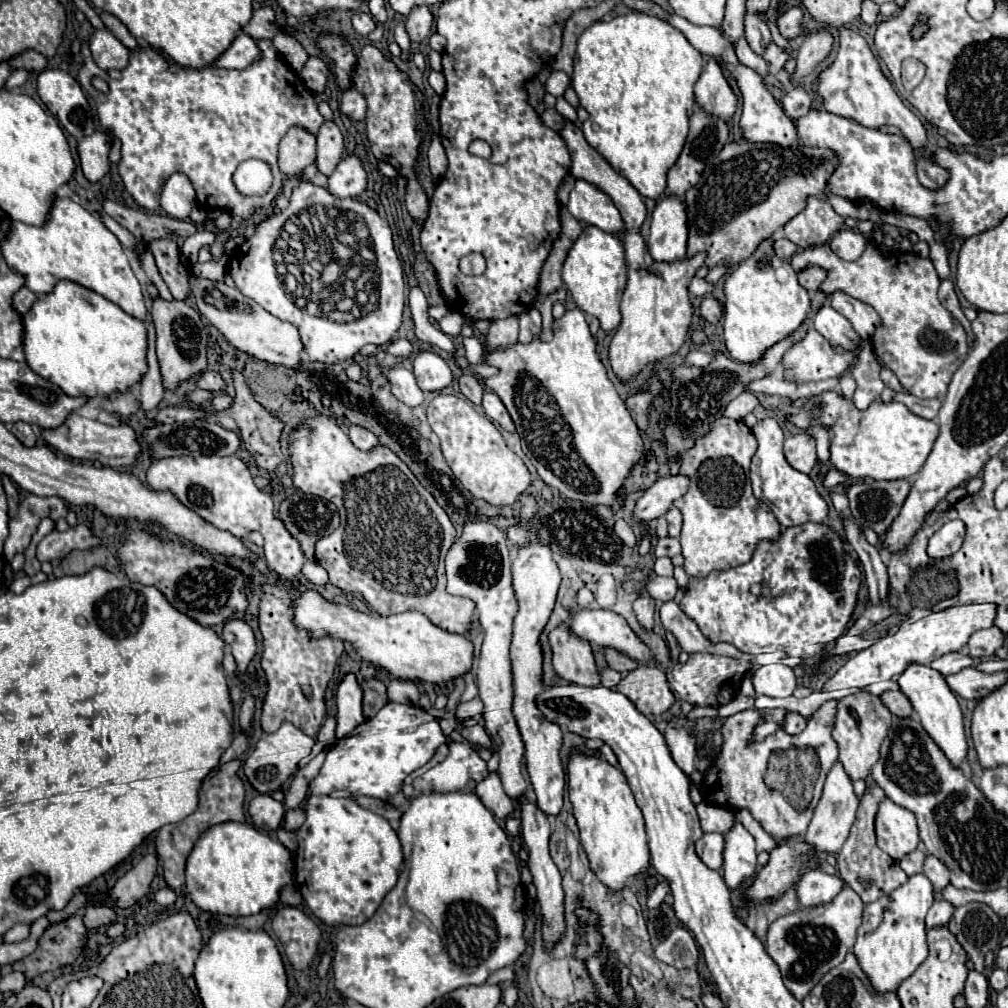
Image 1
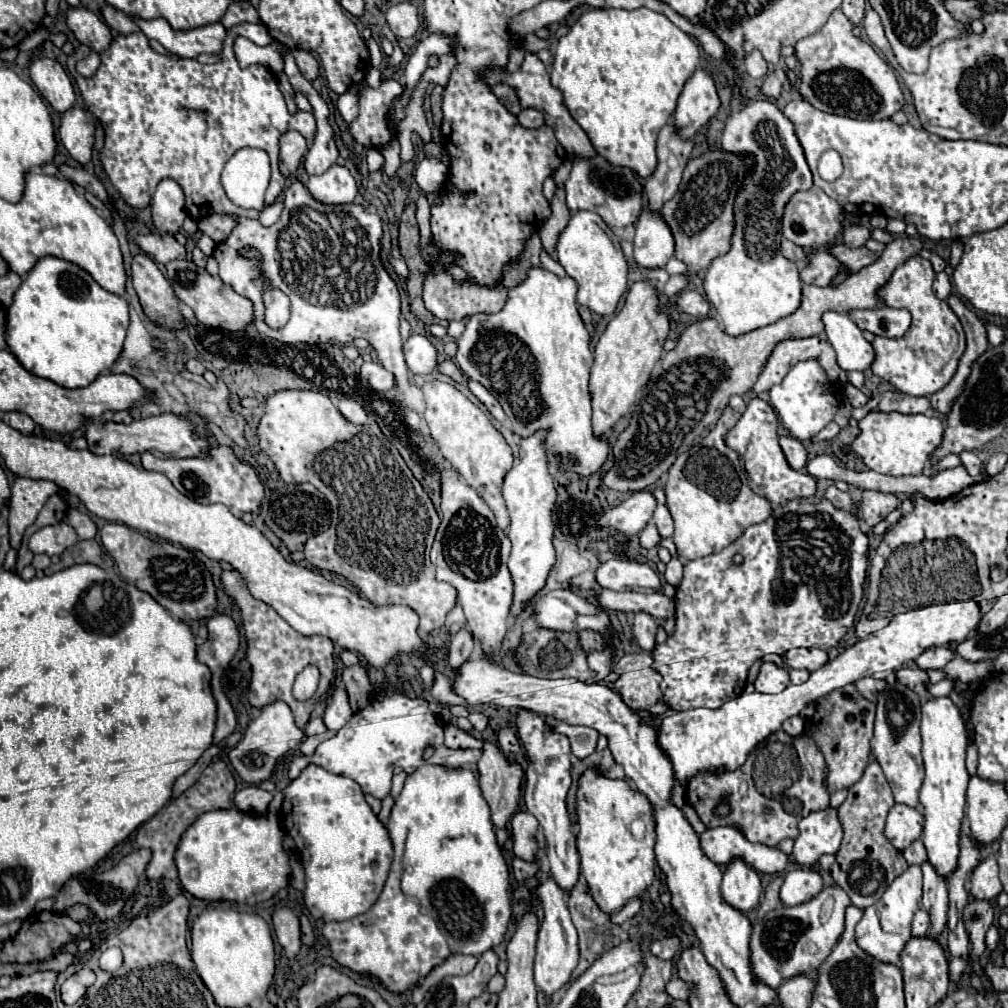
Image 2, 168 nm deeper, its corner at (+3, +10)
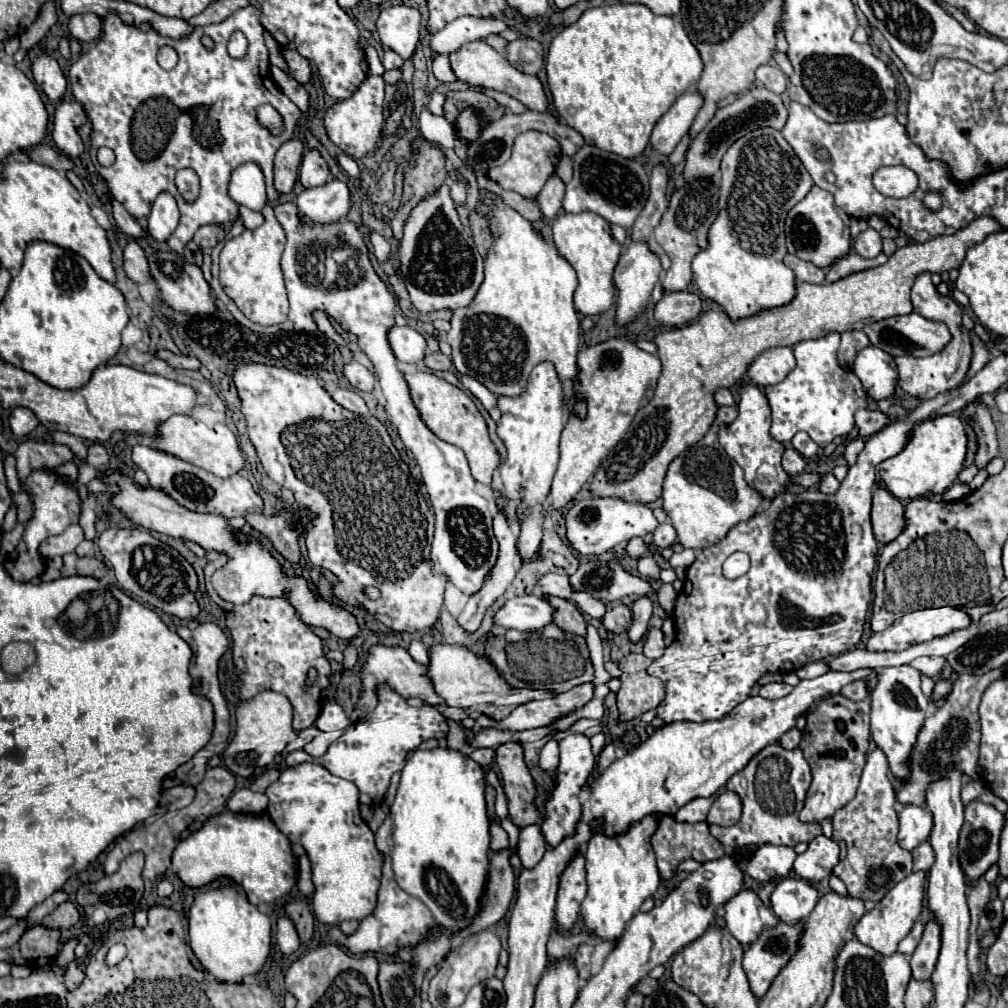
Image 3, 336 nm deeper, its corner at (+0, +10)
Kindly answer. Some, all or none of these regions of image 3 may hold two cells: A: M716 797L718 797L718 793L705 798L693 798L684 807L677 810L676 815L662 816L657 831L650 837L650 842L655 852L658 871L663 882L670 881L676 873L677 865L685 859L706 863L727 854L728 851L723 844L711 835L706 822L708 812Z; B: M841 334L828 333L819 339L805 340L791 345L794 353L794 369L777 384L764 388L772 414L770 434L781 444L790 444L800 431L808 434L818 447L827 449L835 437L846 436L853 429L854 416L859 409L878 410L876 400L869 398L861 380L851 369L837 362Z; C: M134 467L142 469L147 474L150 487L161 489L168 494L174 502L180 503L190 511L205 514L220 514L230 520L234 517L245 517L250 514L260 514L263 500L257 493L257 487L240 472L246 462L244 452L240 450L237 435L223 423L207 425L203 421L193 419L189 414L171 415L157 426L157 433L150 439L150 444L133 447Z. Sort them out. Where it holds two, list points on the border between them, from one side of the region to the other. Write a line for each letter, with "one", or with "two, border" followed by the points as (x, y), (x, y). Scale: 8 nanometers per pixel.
A: two, border (674, 815), (678, 821), (705, 822)
B: one
C: two, border (150, 444), (159, 450), (182, 458), (221, 477), (239, 473)

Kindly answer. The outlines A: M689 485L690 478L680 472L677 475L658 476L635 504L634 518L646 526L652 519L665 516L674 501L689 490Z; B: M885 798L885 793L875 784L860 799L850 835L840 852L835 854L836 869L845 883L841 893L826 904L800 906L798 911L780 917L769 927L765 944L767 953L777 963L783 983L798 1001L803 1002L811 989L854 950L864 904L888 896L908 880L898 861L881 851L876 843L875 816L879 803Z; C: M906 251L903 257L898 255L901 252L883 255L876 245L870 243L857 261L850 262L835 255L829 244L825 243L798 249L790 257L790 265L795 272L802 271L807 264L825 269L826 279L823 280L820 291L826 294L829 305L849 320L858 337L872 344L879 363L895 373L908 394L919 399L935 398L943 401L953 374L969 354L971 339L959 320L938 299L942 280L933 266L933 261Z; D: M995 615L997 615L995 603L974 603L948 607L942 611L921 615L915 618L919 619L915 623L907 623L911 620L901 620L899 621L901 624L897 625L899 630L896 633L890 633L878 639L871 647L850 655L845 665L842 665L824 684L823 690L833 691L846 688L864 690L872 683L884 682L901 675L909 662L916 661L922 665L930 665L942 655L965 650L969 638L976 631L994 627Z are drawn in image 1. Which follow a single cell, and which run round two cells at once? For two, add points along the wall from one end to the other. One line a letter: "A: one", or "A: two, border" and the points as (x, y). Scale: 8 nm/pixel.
A: one
B: two, border (845, 884), (848, 884), (864, 903)
C: two, border (826, 294), (840, 289), (863, 300), (874, 310), (879, 322), (868, 341)
D: one

